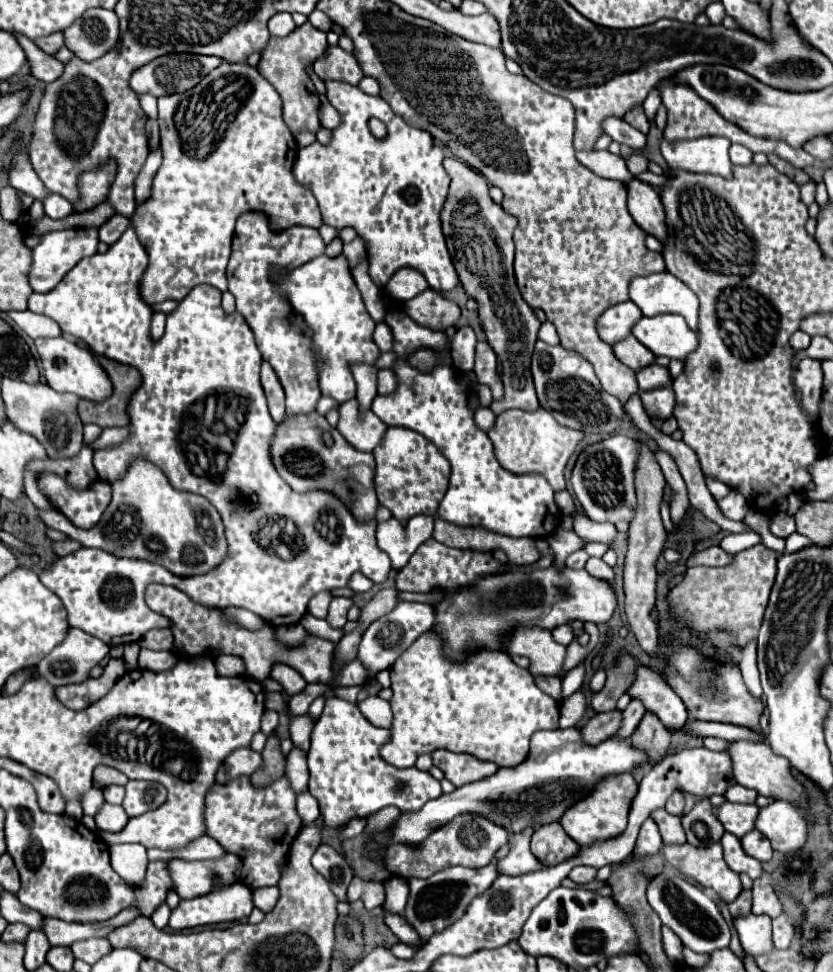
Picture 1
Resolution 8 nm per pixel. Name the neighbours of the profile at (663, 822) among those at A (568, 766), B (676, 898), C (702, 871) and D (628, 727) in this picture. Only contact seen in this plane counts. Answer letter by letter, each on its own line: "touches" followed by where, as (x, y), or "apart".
A: apart
B: apart
C: touches (675, 843)
D: apart

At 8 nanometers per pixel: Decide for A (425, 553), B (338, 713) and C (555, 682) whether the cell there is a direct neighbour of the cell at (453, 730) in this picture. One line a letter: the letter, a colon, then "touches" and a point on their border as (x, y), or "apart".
A: touches (467, 652)
B: touches (388, 761)
C: touches (544, 691)

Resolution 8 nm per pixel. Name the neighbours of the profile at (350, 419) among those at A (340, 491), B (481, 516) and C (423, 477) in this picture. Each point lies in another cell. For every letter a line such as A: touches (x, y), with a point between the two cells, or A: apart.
A: touches (350, 443)
B: touches (379, 417)
C: touches (381, 440)

